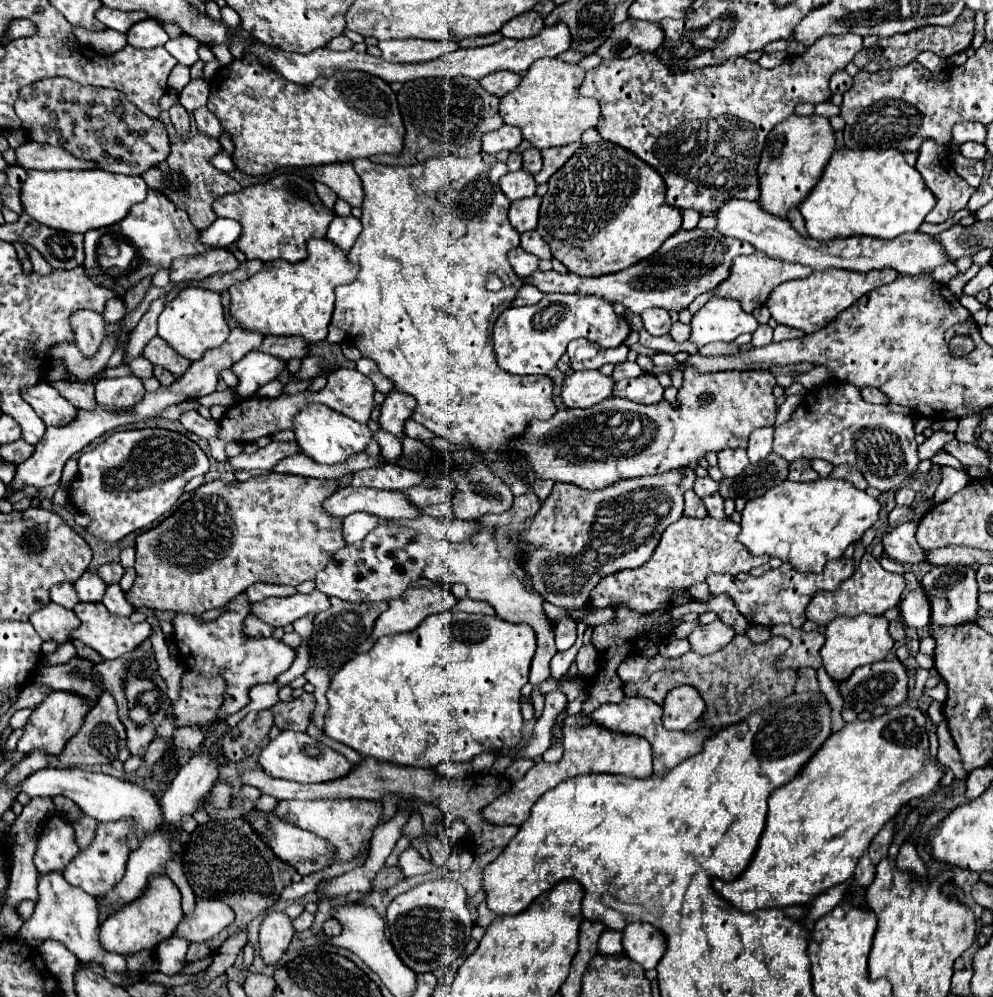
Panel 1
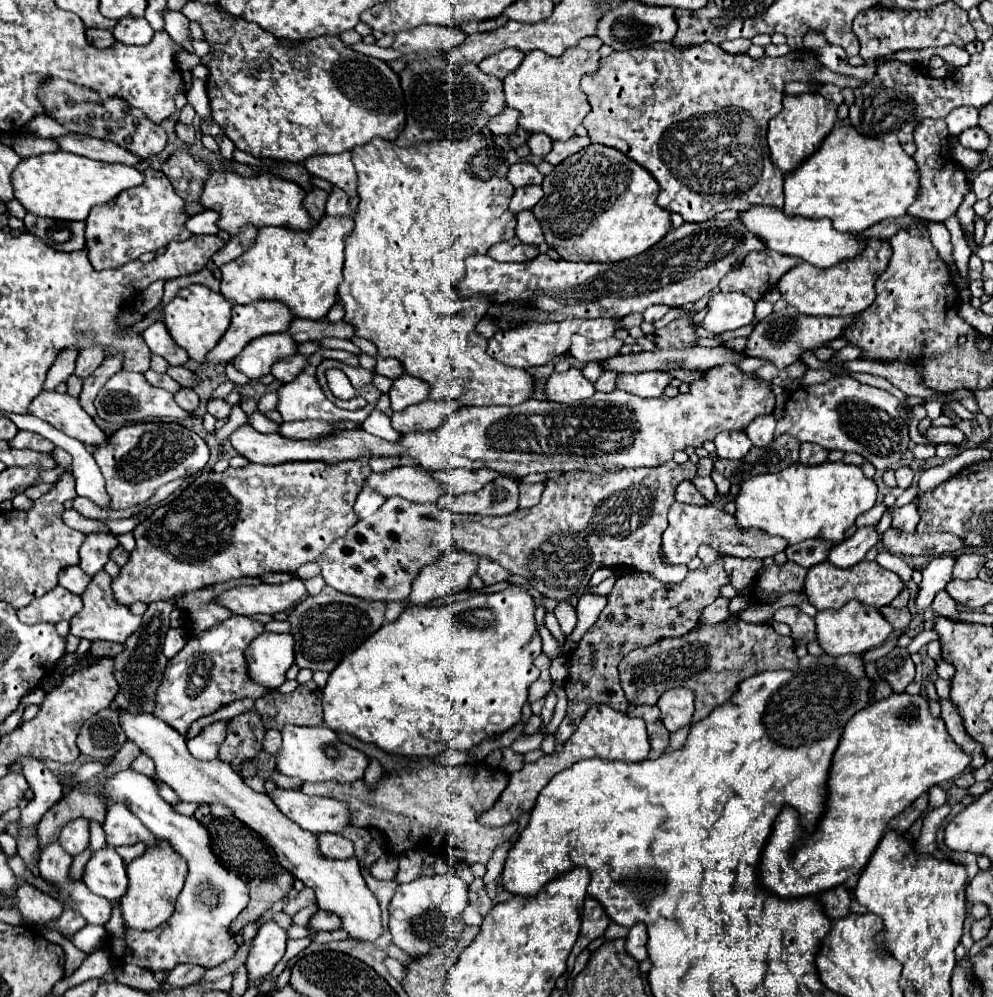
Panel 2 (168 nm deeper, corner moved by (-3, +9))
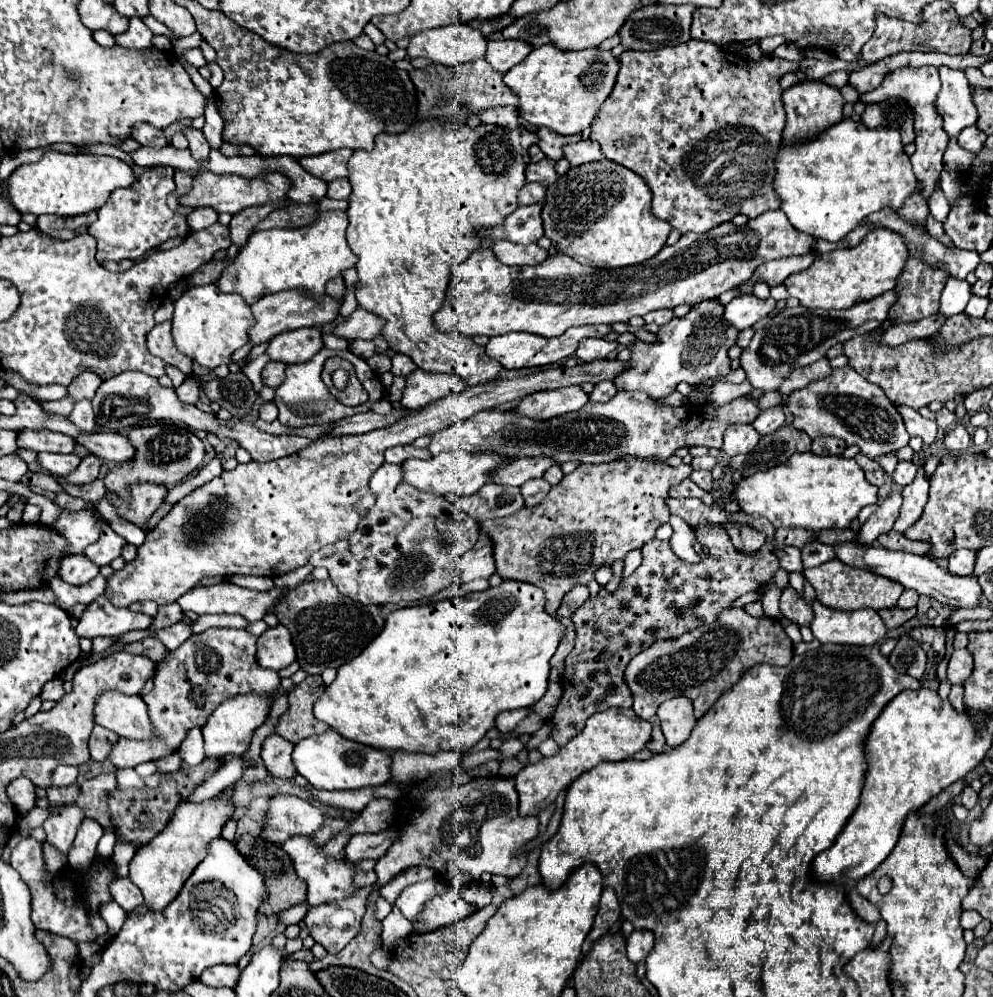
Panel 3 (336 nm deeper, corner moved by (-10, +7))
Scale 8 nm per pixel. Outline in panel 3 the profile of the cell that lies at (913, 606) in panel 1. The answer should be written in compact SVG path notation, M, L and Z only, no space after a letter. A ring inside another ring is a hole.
M958 549L948 557L948 571L954 575L972 575L976 553L970 549Z

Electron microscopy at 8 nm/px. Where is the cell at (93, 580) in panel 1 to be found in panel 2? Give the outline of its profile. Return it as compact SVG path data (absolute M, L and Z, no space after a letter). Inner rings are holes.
M87 533L83 547L79 549L79 567L87 573L87 575L95 575L97 571L101 571L105 567L105 563L109 561L109 553L119 545L117 537L111 533Z

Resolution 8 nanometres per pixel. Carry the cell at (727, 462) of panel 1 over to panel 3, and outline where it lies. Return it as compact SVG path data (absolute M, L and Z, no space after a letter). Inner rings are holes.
M730 425L730 429L726 429L722 451L728 457L740 455L740 453L750 453L756 447L758 439L760 439L760 435L752 425Z

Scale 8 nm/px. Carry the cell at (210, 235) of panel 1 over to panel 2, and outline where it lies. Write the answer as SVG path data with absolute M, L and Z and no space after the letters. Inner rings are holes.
M201 211L195 217L189 217L185 227L195 235L217 235L219 233L217 221L219 215L215 211Z

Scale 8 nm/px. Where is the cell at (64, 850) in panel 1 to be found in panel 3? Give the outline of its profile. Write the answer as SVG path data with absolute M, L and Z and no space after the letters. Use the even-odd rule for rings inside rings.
M84 819L78 827L74 845L68 853L68 865L76 871L76 873L86 873L96 857L96 845L102 837L104 829L94 821L94 819Z

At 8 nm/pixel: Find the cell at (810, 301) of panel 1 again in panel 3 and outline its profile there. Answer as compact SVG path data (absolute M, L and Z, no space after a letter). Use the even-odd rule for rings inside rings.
M878 227L852 249L836 249L816 257L808 269L790 275L784 285L790 297L796 297L810 309L848 309L860 301L870 301L894 289L896 277L902 273L906 259L908 247L904 237L896 231Z

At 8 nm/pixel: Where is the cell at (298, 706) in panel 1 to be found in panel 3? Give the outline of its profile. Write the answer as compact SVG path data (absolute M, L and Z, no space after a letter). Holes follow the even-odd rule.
M308 675L300 685L288 693L288 711L278 719L276 733L288 739L290 743L300 741L302 737L320 735L328 731L328 725L314 717L314 701L324 693L324 683L320 675Z

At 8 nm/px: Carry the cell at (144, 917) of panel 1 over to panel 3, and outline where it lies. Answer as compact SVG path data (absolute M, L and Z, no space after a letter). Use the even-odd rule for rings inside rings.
M208 799L202 803L182 803L176 807L174 817L150 843L142 845L130 861L130 879L142 891L144 905L152 913L162 913L174 897L178 897L184 881L192 875L196 865L206 857L206 845L220 835L222 825L232 813L230 799Z

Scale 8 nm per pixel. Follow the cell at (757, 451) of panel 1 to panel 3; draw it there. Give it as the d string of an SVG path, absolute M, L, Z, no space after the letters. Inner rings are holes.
M770 407L770 409L762 411L752 425L760 435L770 435L784 425L784 413L780 407Z

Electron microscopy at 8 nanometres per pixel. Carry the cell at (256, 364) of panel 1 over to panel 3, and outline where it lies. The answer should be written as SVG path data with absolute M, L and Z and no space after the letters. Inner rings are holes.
M298 329L290 333L280 333L268 343L266 355L270 361L304 363L312 359L322 349L322 333L320 329Z

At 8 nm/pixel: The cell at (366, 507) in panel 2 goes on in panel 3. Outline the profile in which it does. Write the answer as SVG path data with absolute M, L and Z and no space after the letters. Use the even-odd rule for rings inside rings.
M382 465L370 479L370 489L374 495L380 495L386 487L396 487L402 481L400 465Z

